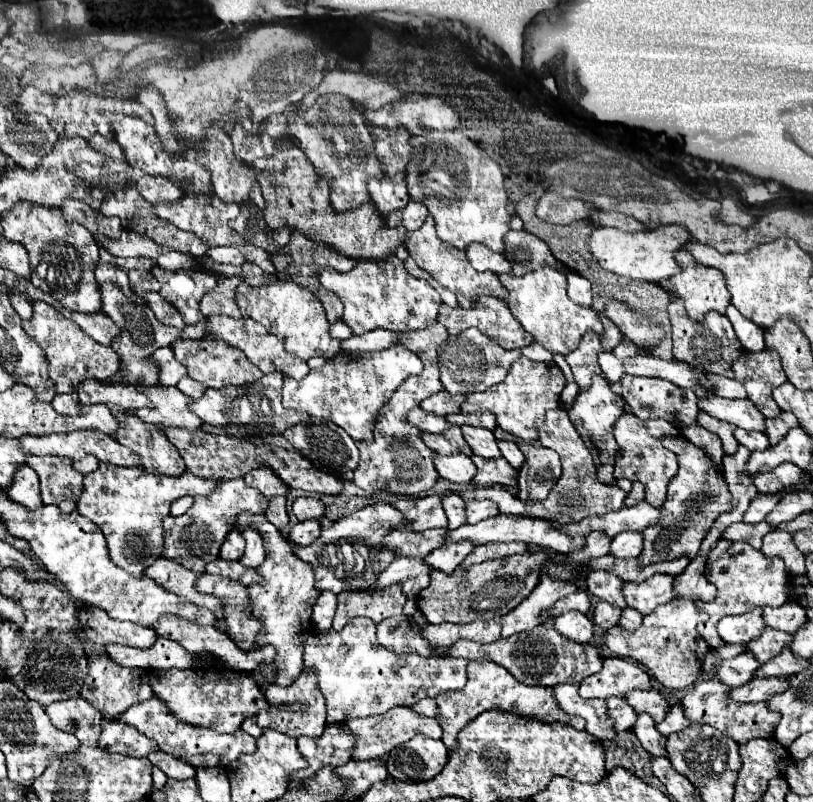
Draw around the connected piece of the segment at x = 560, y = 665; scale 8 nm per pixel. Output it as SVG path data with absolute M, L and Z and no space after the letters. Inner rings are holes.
M535 626L533 630L513 634L509 638L499 638L493 644L477 644L477 642L457 642L453 650L449 650L449 658L465 658L465 660L491 660L511 672L513 678L527 686L557 686L565 682L581 682L583 678L601 670L603 660L595 646L571 642L561 636L555 628Z

